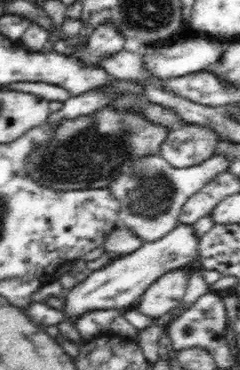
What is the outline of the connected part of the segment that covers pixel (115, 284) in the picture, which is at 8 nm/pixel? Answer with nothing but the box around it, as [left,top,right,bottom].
[65,223,199,321]

